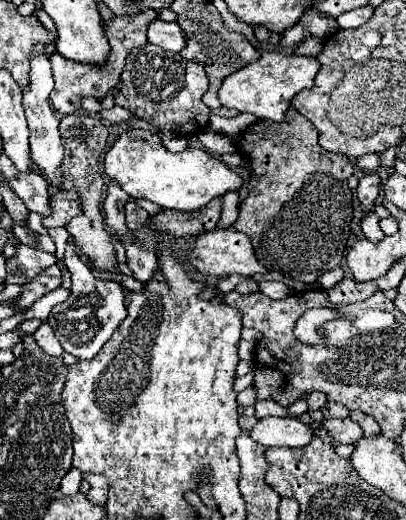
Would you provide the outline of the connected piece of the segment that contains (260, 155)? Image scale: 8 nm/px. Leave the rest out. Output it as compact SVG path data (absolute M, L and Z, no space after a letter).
M293 106L285 112L283 122L259 120L251 124L239 134L235 146L251 162L253 170L249 196L239 204L239 216L233 228L251 238L257 260L265 268L305 284L313 284L323 272L339 266L345 256L345 244L351 234L349 222L353 218L353 194L347 186L347 178L353 174L349 158L325 152L317 142L317 128Z

